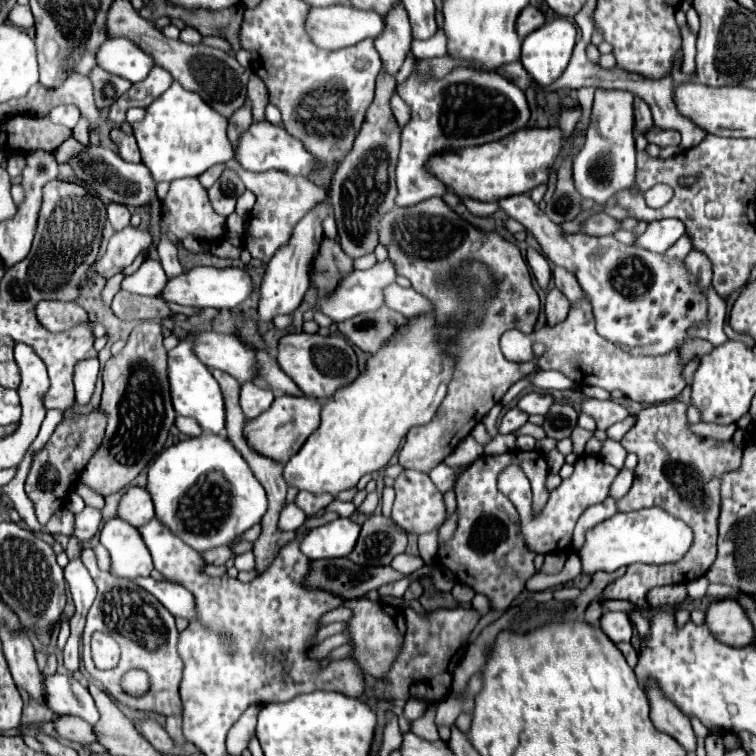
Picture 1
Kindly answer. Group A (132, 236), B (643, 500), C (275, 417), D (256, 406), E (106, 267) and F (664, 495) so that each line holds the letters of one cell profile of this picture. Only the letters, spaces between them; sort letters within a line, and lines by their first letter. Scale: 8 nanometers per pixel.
A E
B F
C
D

